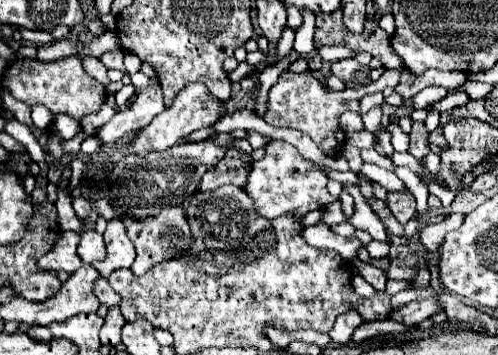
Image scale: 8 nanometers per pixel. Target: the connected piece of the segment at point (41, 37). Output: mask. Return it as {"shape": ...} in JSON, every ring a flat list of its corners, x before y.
{"shape":[[18,28,18,30,20,30,20,34,22,34,22,38,24,38,26,42,30,42,30,44,42,46,42,44,54,42,54,38,50,36,50,32,42,32,42,30,22,30,22,28]]}

